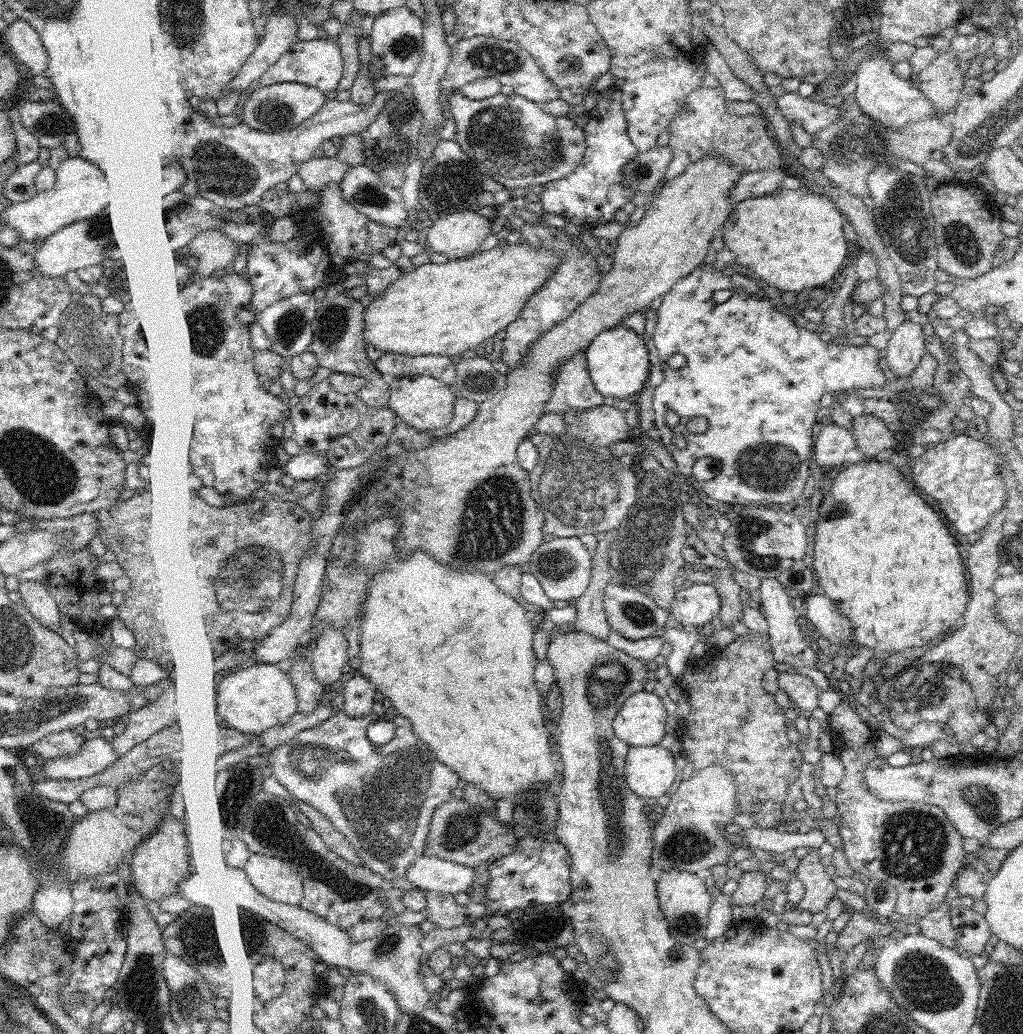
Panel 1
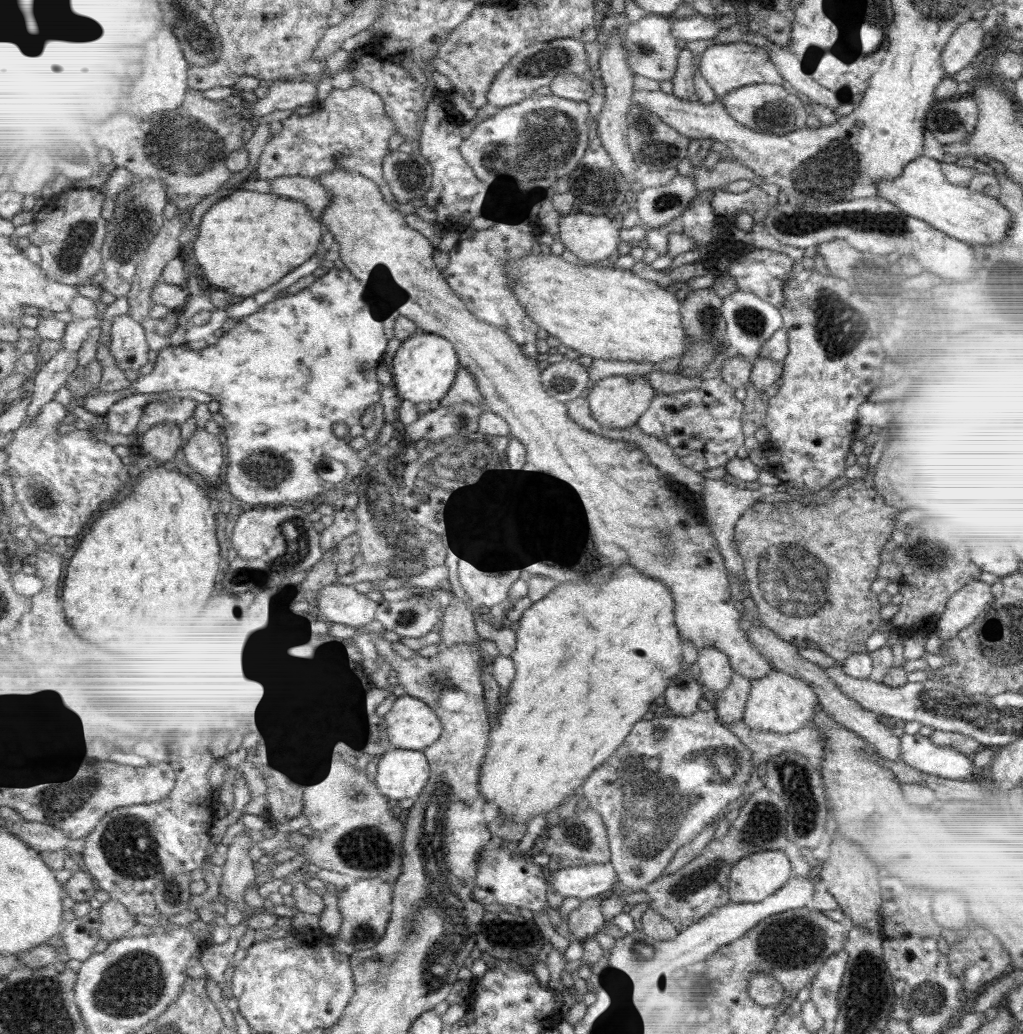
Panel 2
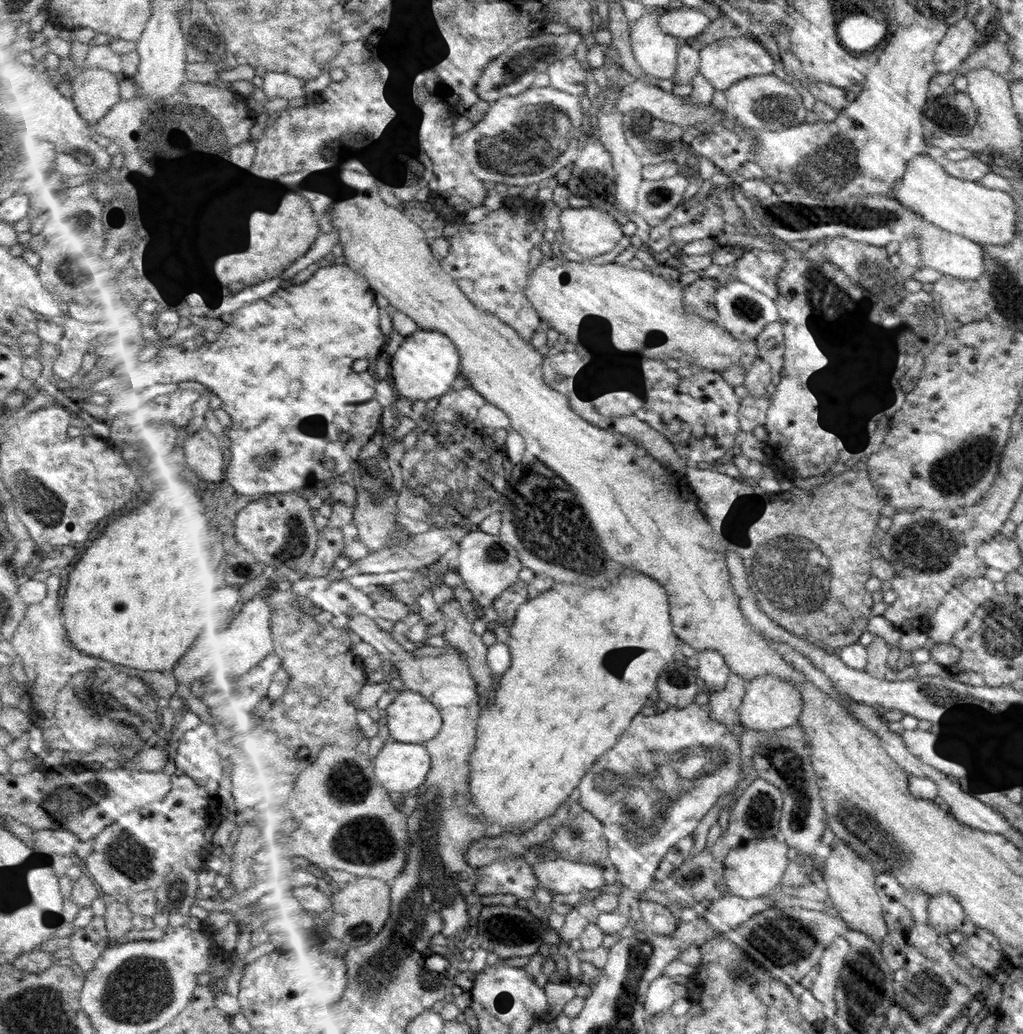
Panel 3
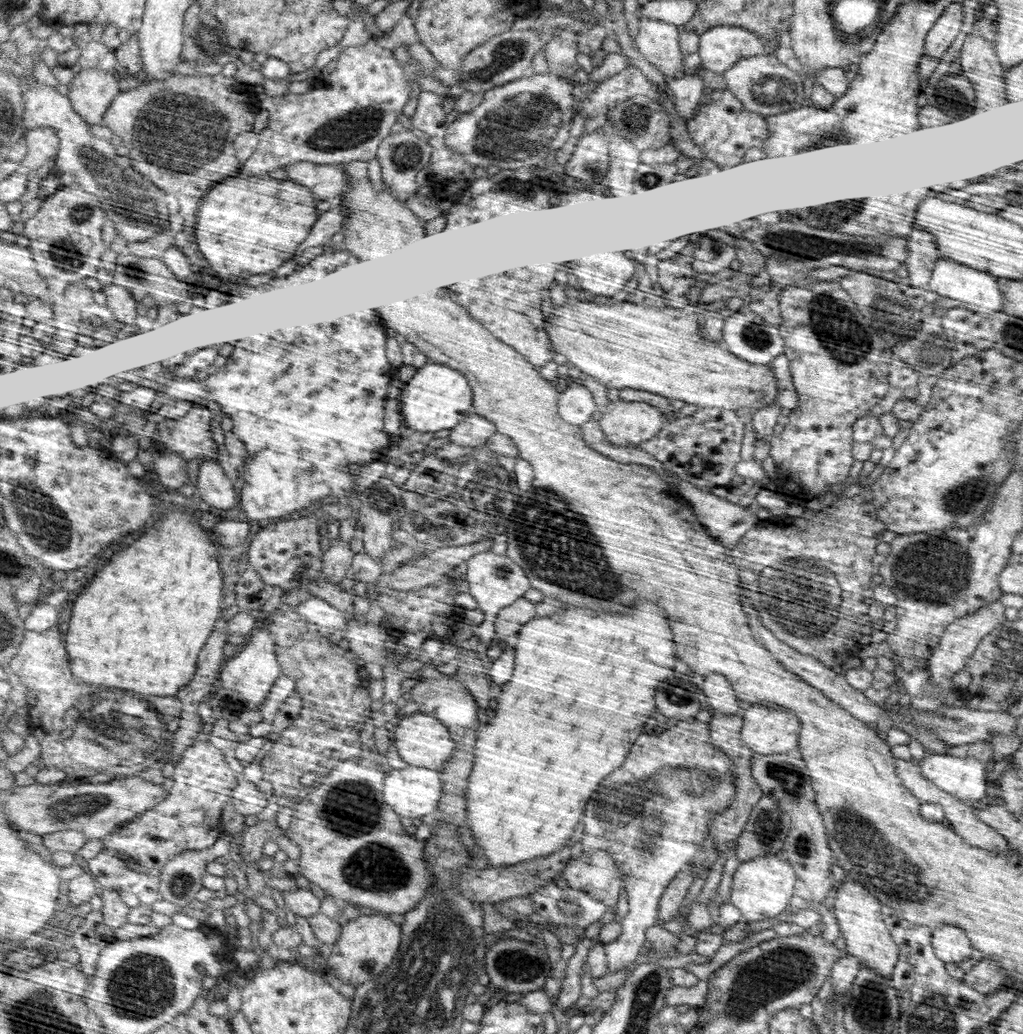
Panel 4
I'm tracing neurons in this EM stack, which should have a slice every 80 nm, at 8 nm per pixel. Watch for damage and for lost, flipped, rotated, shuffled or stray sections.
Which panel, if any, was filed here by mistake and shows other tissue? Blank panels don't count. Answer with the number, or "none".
none

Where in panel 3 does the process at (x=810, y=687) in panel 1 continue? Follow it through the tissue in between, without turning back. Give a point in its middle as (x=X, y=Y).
(x=255, y=685)

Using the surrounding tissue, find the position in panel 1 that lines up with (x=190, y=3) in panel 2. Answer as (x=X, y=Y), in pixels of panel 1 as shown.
(x=851, y=1)

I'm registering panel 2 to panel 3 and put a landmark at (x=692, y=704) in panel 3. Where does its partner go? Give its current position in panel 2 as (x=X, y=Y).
(x=694, y=710)

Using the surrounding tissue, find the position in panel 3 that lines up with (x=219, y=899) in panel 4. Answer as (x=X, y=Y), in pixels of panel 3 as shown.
(x=218, y=893)

